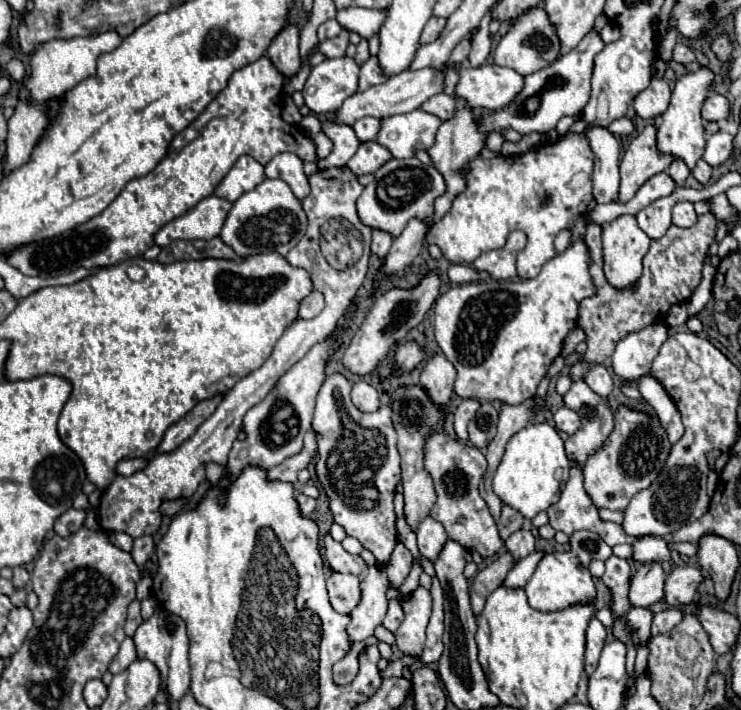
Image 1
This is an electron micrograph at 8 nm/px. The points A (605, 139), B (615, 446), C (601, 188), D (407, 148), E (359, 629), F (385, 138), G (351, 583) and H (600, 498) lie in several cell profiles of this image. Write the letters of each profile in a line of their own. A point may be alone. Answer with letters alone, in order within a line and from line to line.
A C
B H
D F
E
G

